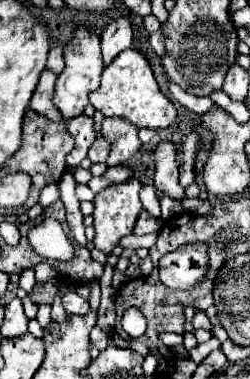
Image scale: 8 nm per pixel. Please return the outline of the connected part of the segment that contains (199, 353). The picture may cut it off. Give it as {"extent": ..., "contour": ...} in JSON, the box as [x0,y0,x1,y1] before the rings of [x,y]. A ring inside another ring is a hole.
{"extent":[188,339,220,363],"contour":[[[210,339],[210,341],[206,341],[206,343],[198,343],[194,349],[190,349],[188,353],[190,353],[190,359],[194,361],[194,363],[200,363],[210,351],[214,351],[214,349],[218,349],[220,347],[220,341],[218,339]]]}

